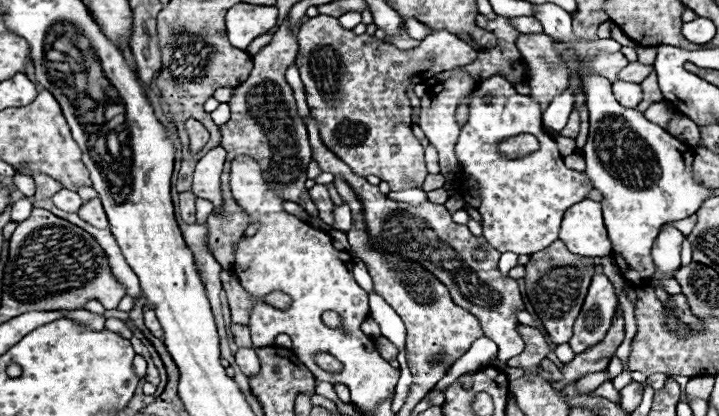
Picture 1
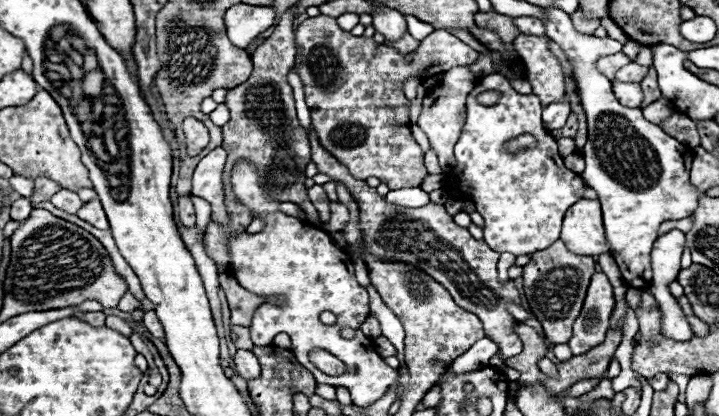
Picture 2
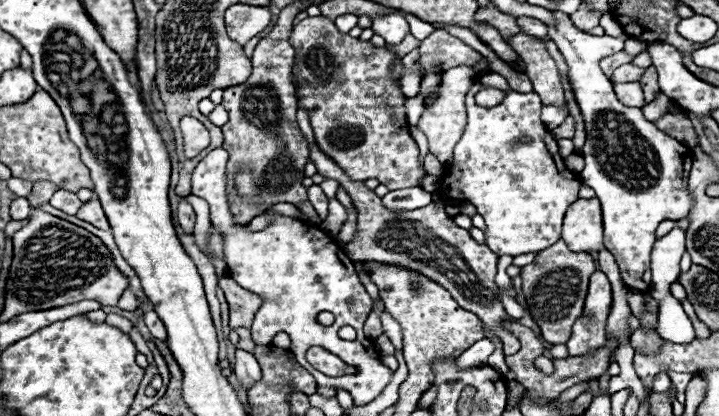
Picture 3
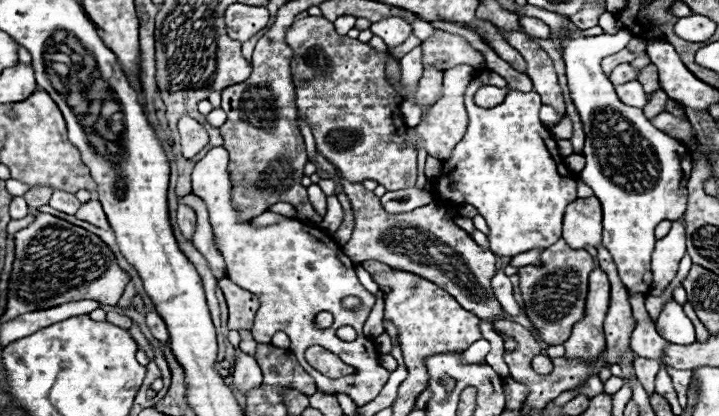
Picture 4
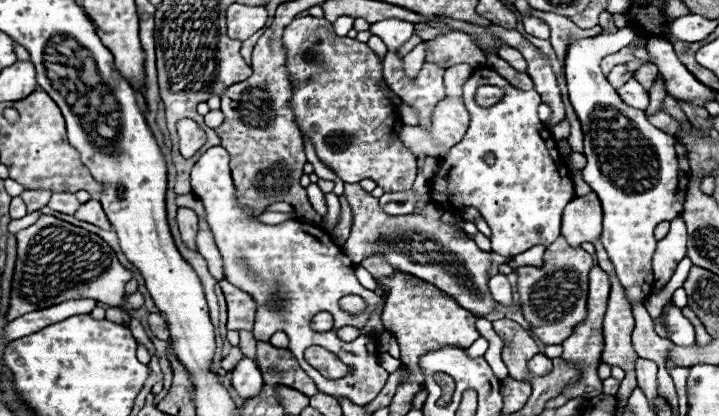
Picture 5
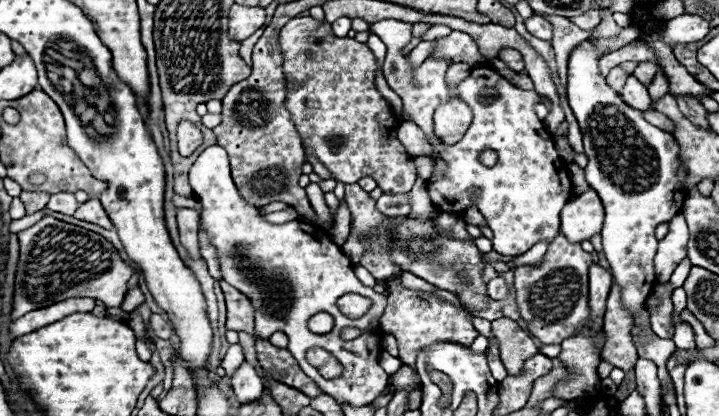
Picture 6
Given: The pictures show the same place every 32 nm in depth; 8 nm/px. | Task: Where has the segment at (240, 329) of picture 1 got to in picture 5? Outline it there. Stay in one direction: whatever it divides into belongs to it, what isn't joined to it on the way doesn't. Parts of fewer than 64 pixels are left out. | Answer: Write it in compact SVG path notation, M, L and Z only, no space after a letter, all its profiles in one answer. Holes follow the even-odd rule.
M240 330L240 348L242 348L246 358L256 360L256 338L252 336L252 332Z

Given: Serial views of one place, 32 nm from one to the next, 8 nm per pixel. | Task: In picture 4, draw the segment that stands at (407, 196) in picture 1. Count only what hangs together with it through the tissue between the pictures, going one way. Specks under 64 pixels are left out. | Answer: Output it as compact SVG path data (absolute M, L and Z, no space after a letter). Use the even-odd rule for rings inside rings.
M408 188L408 190L398 190L398 192L386 192L382 198L382 208L390 214L404 214L404 212L412 212L420 206L426 206L432 202L432 194L430 192L420 192L416 188Z

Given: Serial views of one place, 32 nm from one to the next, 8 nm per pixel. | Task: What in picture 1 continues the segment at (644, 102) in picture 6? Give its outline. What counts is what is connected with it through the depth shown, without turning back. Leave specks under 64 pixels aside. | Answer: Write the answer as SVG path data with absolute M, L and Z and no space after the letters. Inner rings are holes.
M616 80L612 84L612 92L614 92L616 100L620 100L620 104L624 104L626 108L636 108L642 100L642 88L640 88L640 84L634 84L634 82Z

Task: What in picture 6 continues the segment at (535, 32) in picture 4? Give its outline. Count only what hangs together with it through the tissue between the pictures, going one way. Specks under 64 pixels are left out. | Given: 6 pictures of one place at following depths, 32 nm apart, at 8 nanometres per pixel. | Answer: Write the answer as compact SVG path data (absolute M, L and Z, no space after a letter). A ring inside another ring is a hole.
M532 16L530 20L526 20L524 22L526 24L526 30L532 34L532 36L536 36L536 38L540 38L540 40L552 40L552 24L546 20L546 18L542 18L542 16Z

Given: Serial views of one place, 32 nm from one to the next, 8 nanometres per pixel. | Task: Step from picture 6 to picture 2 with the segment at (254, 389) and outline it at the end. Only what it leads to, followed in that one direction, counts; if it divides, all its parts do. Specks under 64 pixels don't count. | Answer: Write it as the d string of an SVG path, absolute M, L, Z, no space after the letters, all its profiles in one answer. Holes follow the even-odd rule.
M238 350L234 356L234 362L236 362L238 376L242 376L246 382L260 378L260 364L252 350Z

